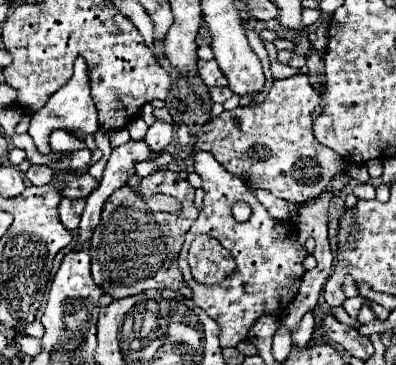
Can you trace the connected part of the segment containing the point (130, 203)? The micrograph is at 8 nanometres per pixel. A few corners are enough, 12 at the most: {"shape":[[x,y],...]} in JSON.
{"shape":[[177,173],[141,181],[181,215],[127,185],[91,237],[93,281],[113,299],[185,287],[177,265],[199,215]]}

